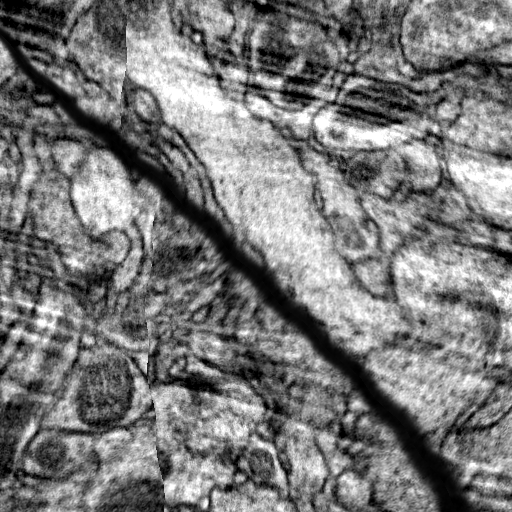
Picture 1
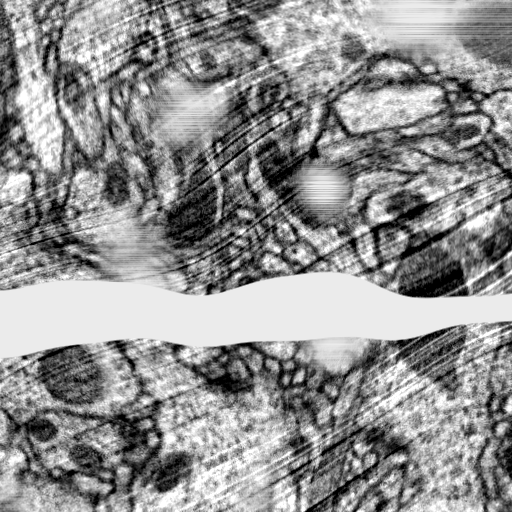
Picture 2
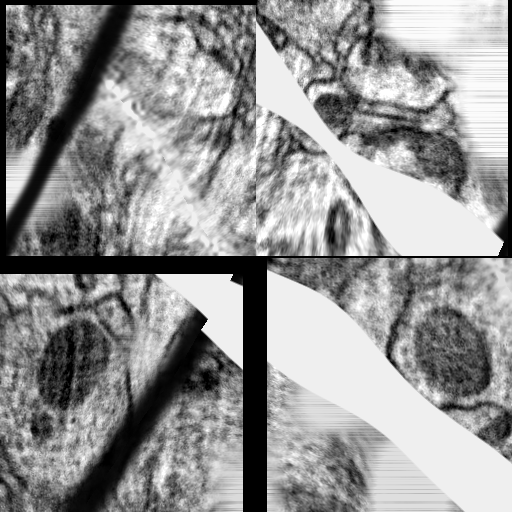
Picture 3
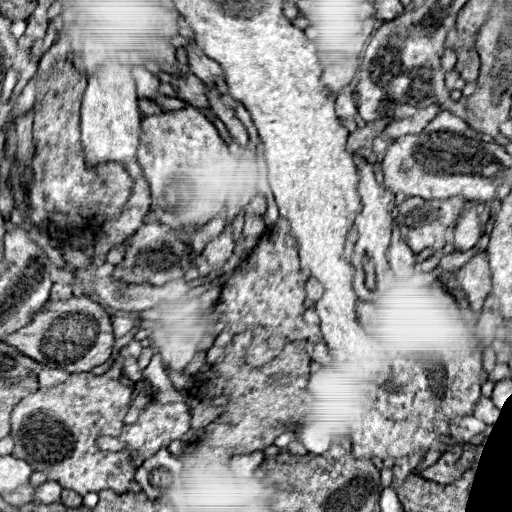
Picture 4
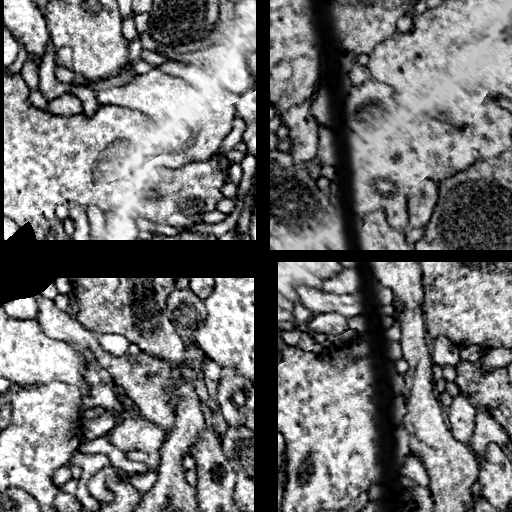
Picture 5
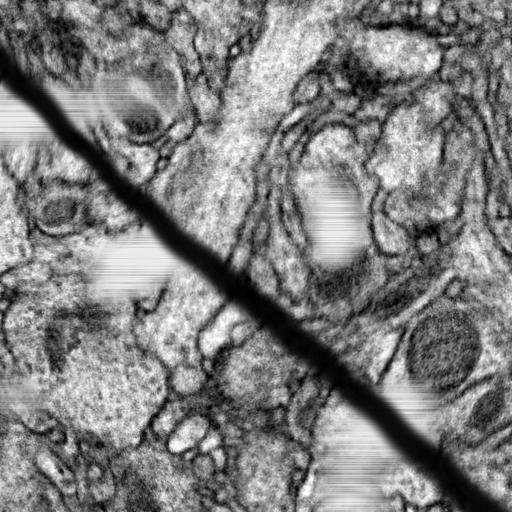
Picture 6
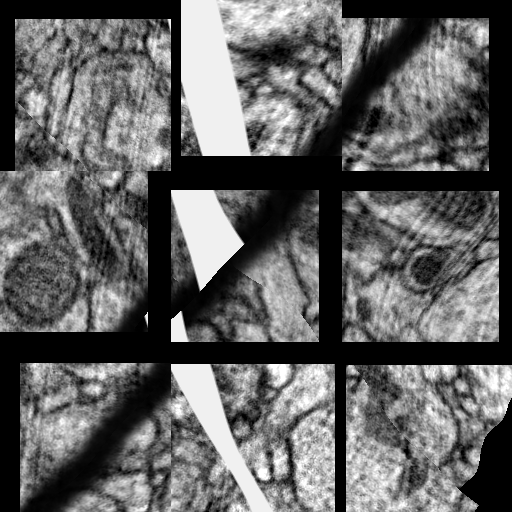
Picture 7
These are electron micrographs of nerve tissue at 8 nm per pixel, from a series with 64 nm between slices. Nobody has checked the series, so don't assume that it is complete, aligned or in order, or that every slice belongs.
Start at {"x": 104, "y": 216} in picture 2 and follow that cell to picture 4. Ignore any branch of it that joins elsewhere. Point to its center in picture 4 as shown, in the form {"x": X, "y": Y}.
{"x": 110, "y": 114}

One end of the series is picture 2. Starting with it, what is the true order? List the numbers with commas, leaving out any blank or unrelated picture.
2, 5, 3, 7, 6, 1, 4

